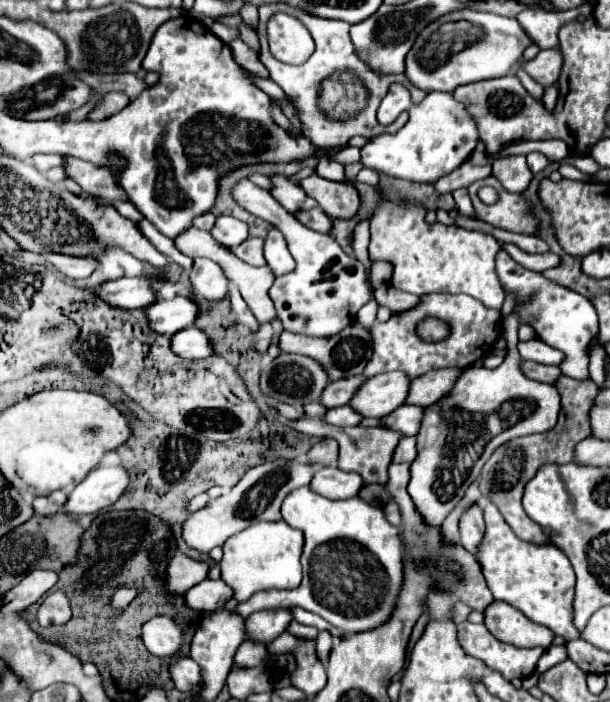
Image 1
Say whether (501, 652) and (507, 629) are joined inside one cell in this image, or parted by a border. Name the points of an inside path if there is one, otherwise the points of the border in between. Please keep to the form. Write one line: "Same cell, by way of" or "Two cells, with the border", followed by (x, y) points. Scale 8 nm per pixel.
Two cells, with the border (483, 624), (496, 639), (504, 643), (521, 648), (540, 646), (545, 650)

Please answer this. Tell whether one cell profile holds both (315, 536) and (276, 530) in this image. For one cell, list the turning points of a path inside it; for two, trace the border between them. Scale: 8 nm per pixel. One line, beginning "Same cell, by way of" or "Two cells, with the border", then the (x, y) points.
Two cells, with the border (296, 589), (296, 587), (300, 586), (303, 579), (301, 556), (305, 537), (302, 531), (295, 527), (290, 527), (284, 521), (284, 518), (281, 518)

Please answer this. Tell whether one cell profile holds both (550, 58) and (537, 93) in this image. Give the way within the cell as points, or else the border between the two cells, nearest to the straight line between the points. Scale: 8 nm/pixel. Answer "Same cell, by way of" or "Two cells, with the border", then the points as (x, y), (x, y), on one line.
Two cells, with the border (518, 67), (522, 68), (530, 77), (532, 77), (534, 81), (541, 83), (545, 88)

